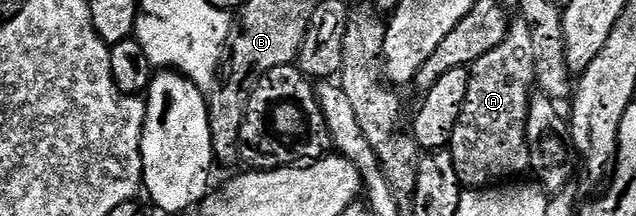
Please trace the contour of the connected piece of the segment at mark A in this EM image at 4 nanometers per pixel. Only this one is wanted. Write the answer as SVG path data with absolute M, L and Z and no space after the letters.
M523 22L513 23L490 54L471 65L464 109L454 126L450 151L454 170L465 189L487 188L509 178L520 178L531 166L525 144L528 103L536 84L533 41Z

